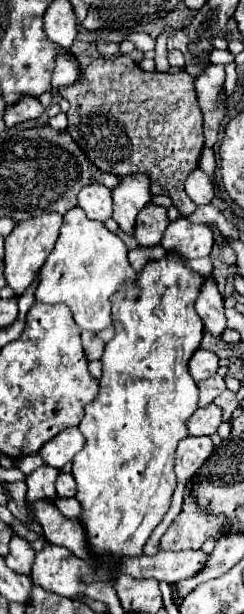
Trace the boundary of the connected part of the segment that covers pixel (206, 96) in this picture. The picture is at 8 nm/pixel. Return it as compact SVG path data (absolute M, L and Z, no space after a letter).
M209 64L195 80L199 110L203 114L205 146L209 146L209 148L215 146L221 120L227 114L227 102L221 102L223 82L225 82L225 66L223 64Z

